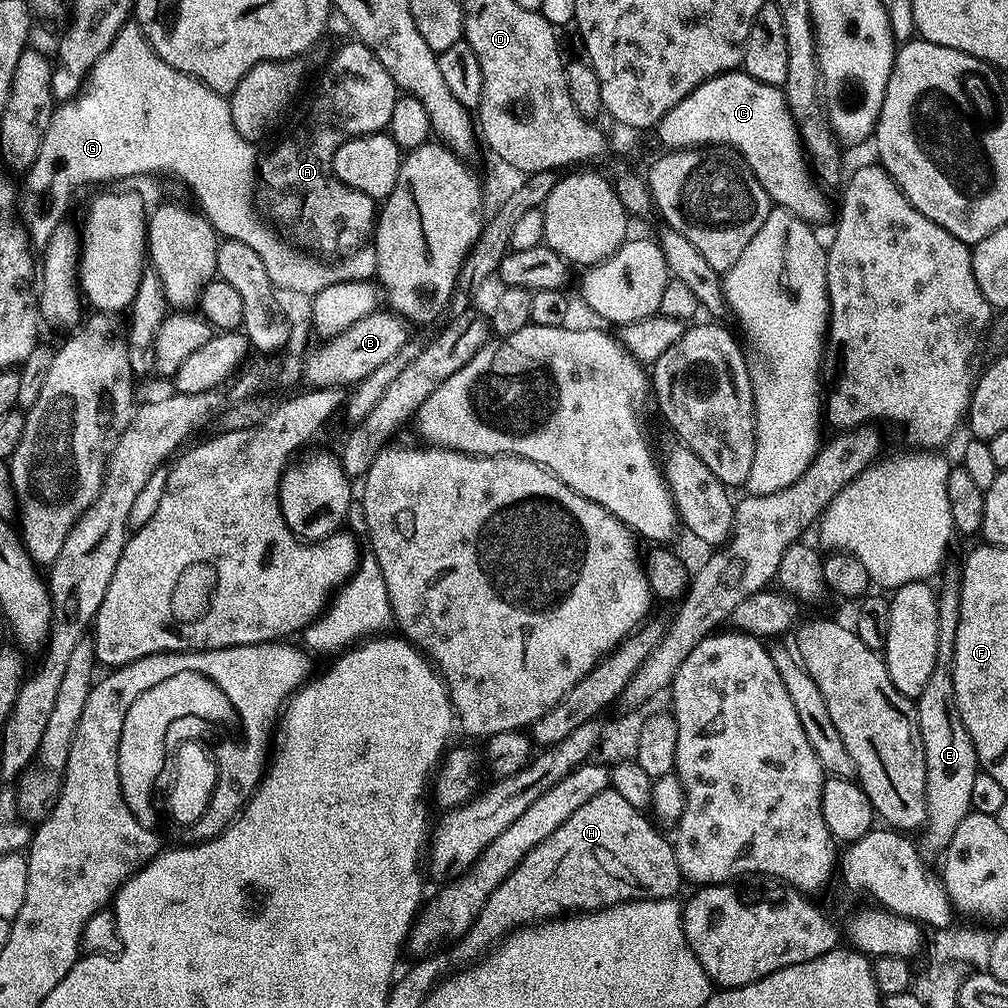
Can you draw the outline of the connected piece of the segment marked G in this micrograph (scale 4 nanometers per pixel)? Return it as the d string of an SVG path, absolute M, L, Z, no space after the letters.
M129 22L122 26L122 30L118 30L118 34L114 38L114 42L110 42L110 46L106 50L106 54L102 54L102 58L98 58L98 62L94 62L94 66L88 72L88 78L84 81L83 87L70 100L65 100L53 111L50 118L50 126L46 130L46 134L42 138L42 150L38 150L38 158L34 158L34 162L28 168L26 175L23 177L24 188L22 184L22 199L18 204L18 216L22 221L22 227L28 234L28 243L33 249L42 250L50 242L54 230L58 230L58 226L65 223L68 212L68 203L72 200L76 188L80 188L83 184L104 184L107 180L124 180L127 176L156 176L161 172L164 176L173 176L176 180L181 180L186 187L192 191L192 196L197 200L199 211L203 212L204 217L212 223L212 228L224 240L237 240L246 246L250 246L250 250L254 250L254 254L258 254L258 258L262 258L262 266L266 266L266 274L270 278L270 282L276 289L288 290L294 292L301 298L311 298L316 293L322 291L326 286L337 284L338 282L346 282L347 280L372 280L376 274L376 250L375 247L365 246L357 248L354 252L349 252L347 256L337 259L335 262L325 262L323 259L311 260L308 256L299 256L290 245L284 240L279 240L266 225L260 221L260 216L256 213L256 204L252 201L252 191L258 188L258 152L254 149L253 141L242 138L242 134L238 134L238 130L234 130L234 118L230 114L230 106L228 100L217 94L214 90L210 90L200 80L195 80L193 76L186 75L185 72L179 72L170 67L166 62L162 62L162 58L158 58L158 54L150 46L150 42L142 34L140 25L135 22Z

